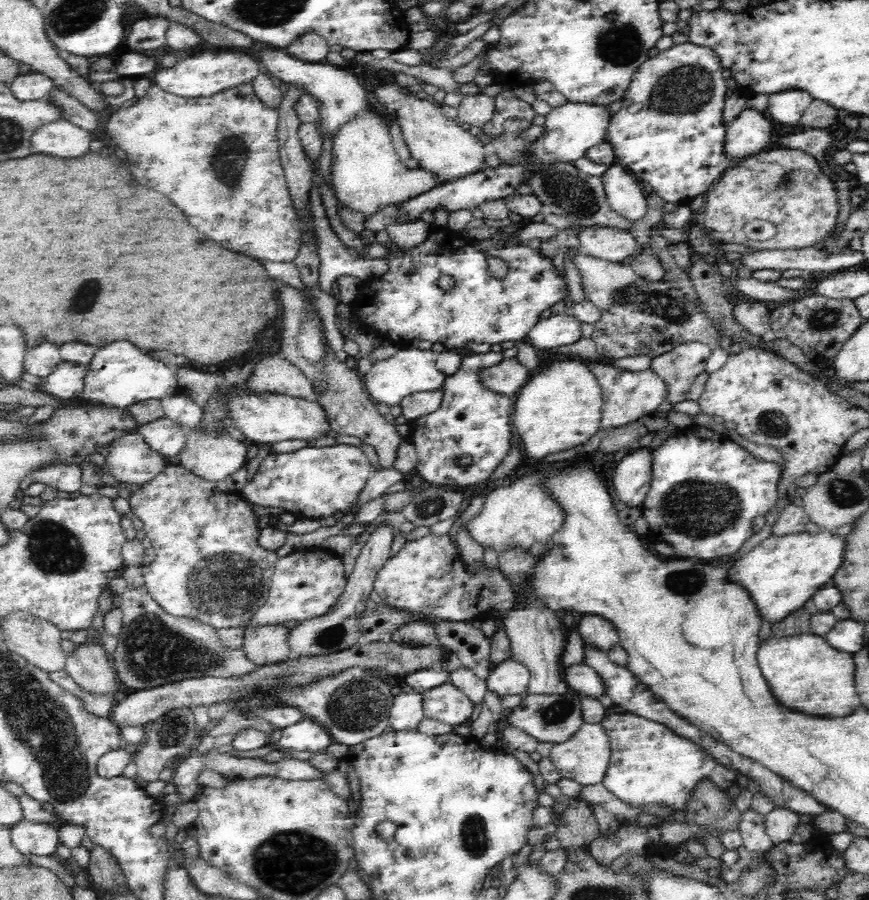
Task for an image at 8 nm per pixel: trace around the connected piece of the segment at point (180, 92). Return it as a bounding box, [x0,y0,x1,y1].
[152,49,261,99]

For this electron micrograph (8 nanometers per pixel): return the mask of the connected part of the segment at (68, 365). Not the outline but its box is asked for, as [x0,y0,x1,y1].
[37,361,86,401]

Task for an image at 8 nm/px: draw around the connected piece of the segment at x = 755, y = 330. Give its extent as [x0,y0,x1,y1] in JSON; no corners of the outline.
[732,301,771,338]

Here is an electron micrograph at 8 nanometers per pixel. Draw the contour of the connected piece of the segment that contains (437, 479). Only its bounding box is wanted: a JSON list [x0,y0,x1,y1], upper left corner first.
[408,351,513,488]

